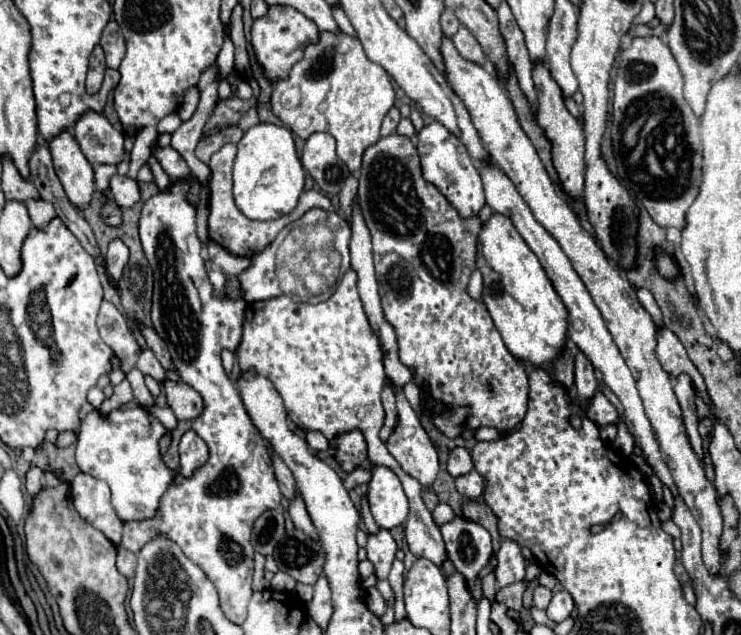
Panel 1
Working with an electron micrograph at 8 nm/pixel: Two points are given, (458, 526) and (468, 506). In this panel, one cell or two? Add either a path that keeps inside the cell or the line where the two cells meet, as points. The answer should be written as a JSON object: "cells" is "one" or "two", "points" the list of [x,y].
{"cells":"two","points":[[462,514],[468,520],[476,521],[479,525],[485,526],[485,529],[489,530],[492,537],[494,555]]}

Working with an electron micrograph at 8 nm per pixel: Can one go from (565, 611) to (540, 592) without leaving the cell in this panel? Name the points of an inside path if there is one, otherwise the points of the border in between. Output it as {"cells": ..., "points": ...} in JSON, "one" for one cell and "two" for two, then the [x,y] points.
{"cells":"two","points":[[546,610],[549,606],[549,603],[551,603],[554,591]]}

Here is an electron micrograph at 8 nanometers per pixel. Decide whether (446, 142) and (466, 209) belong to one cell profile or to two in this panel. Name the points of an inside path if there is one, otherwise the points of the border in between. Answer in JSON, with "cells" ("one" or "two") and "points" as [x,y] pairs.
{"cells":"one","points":[[465,206]]}

